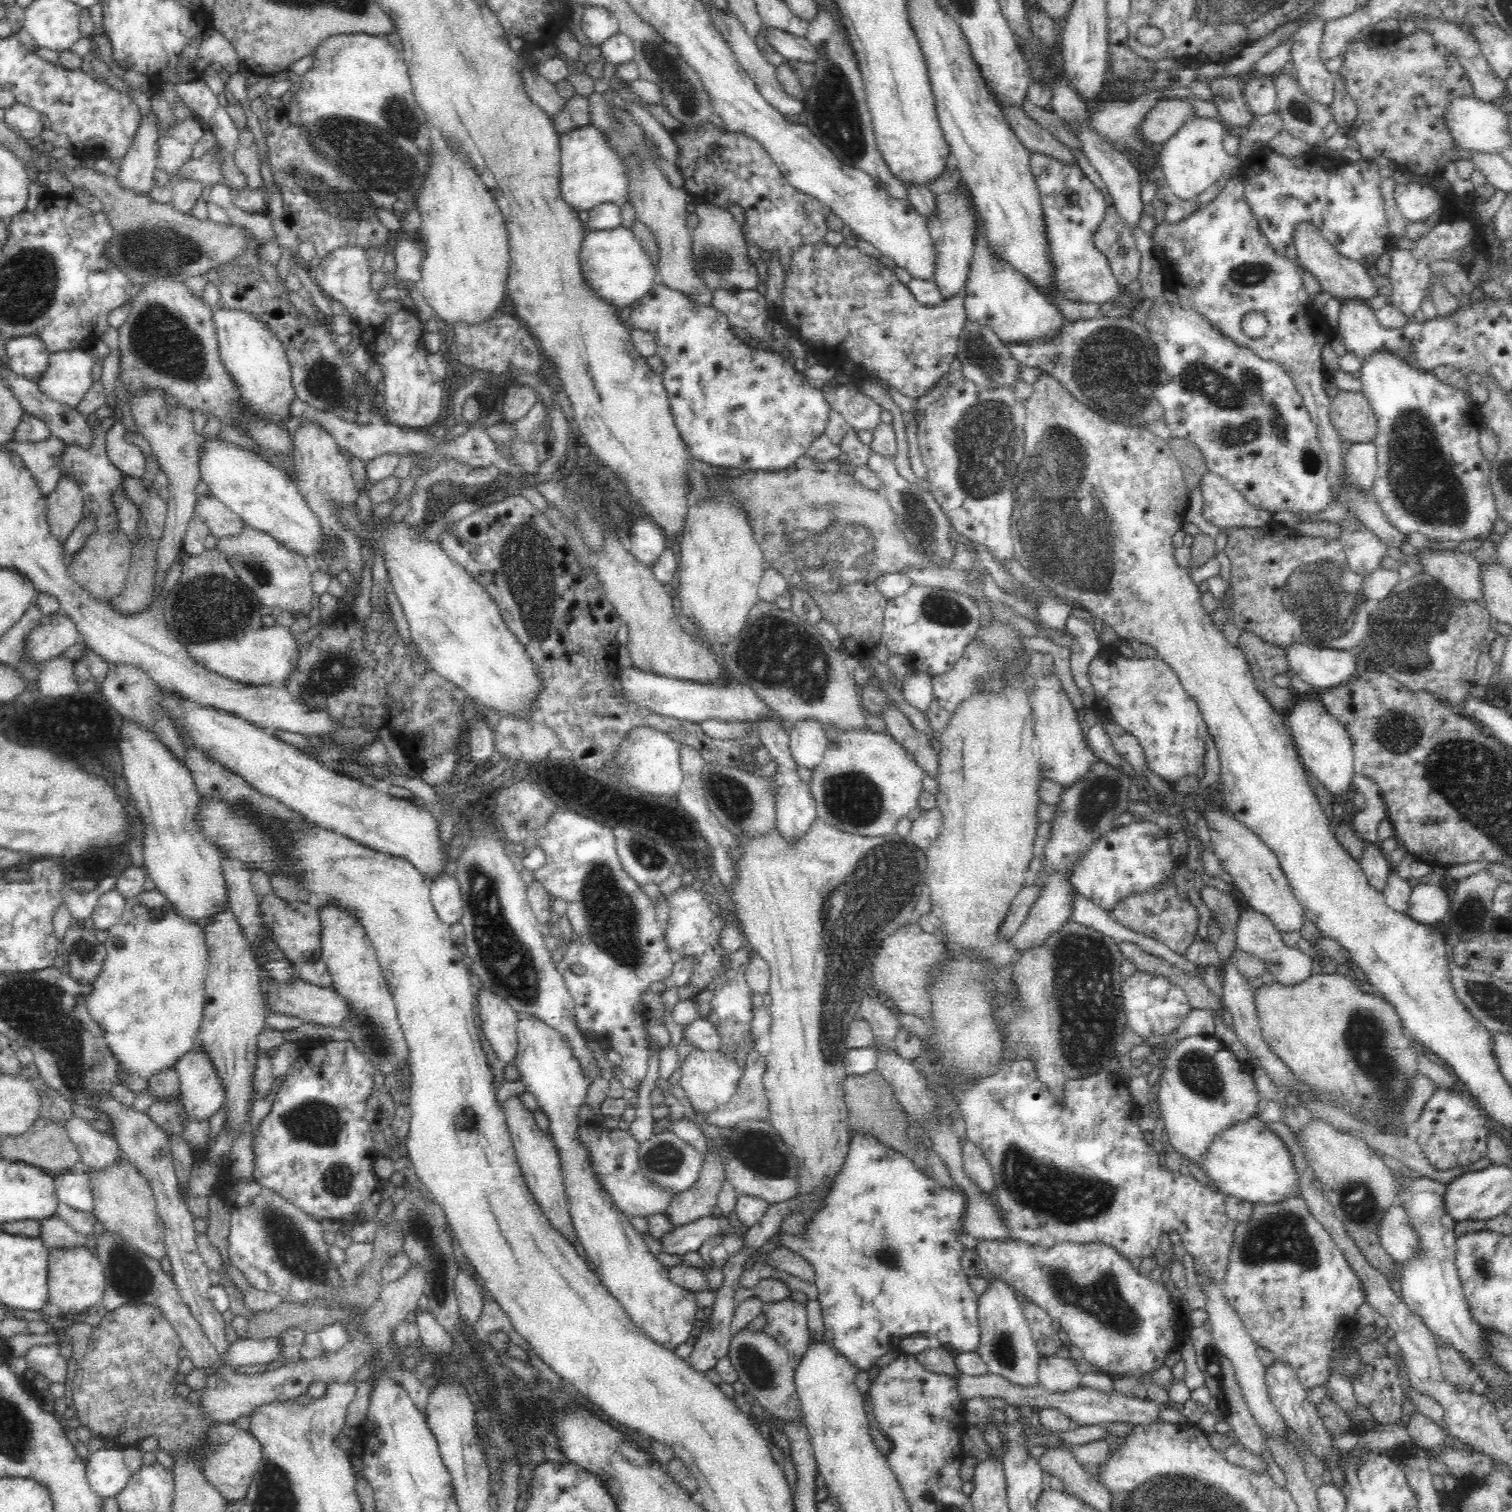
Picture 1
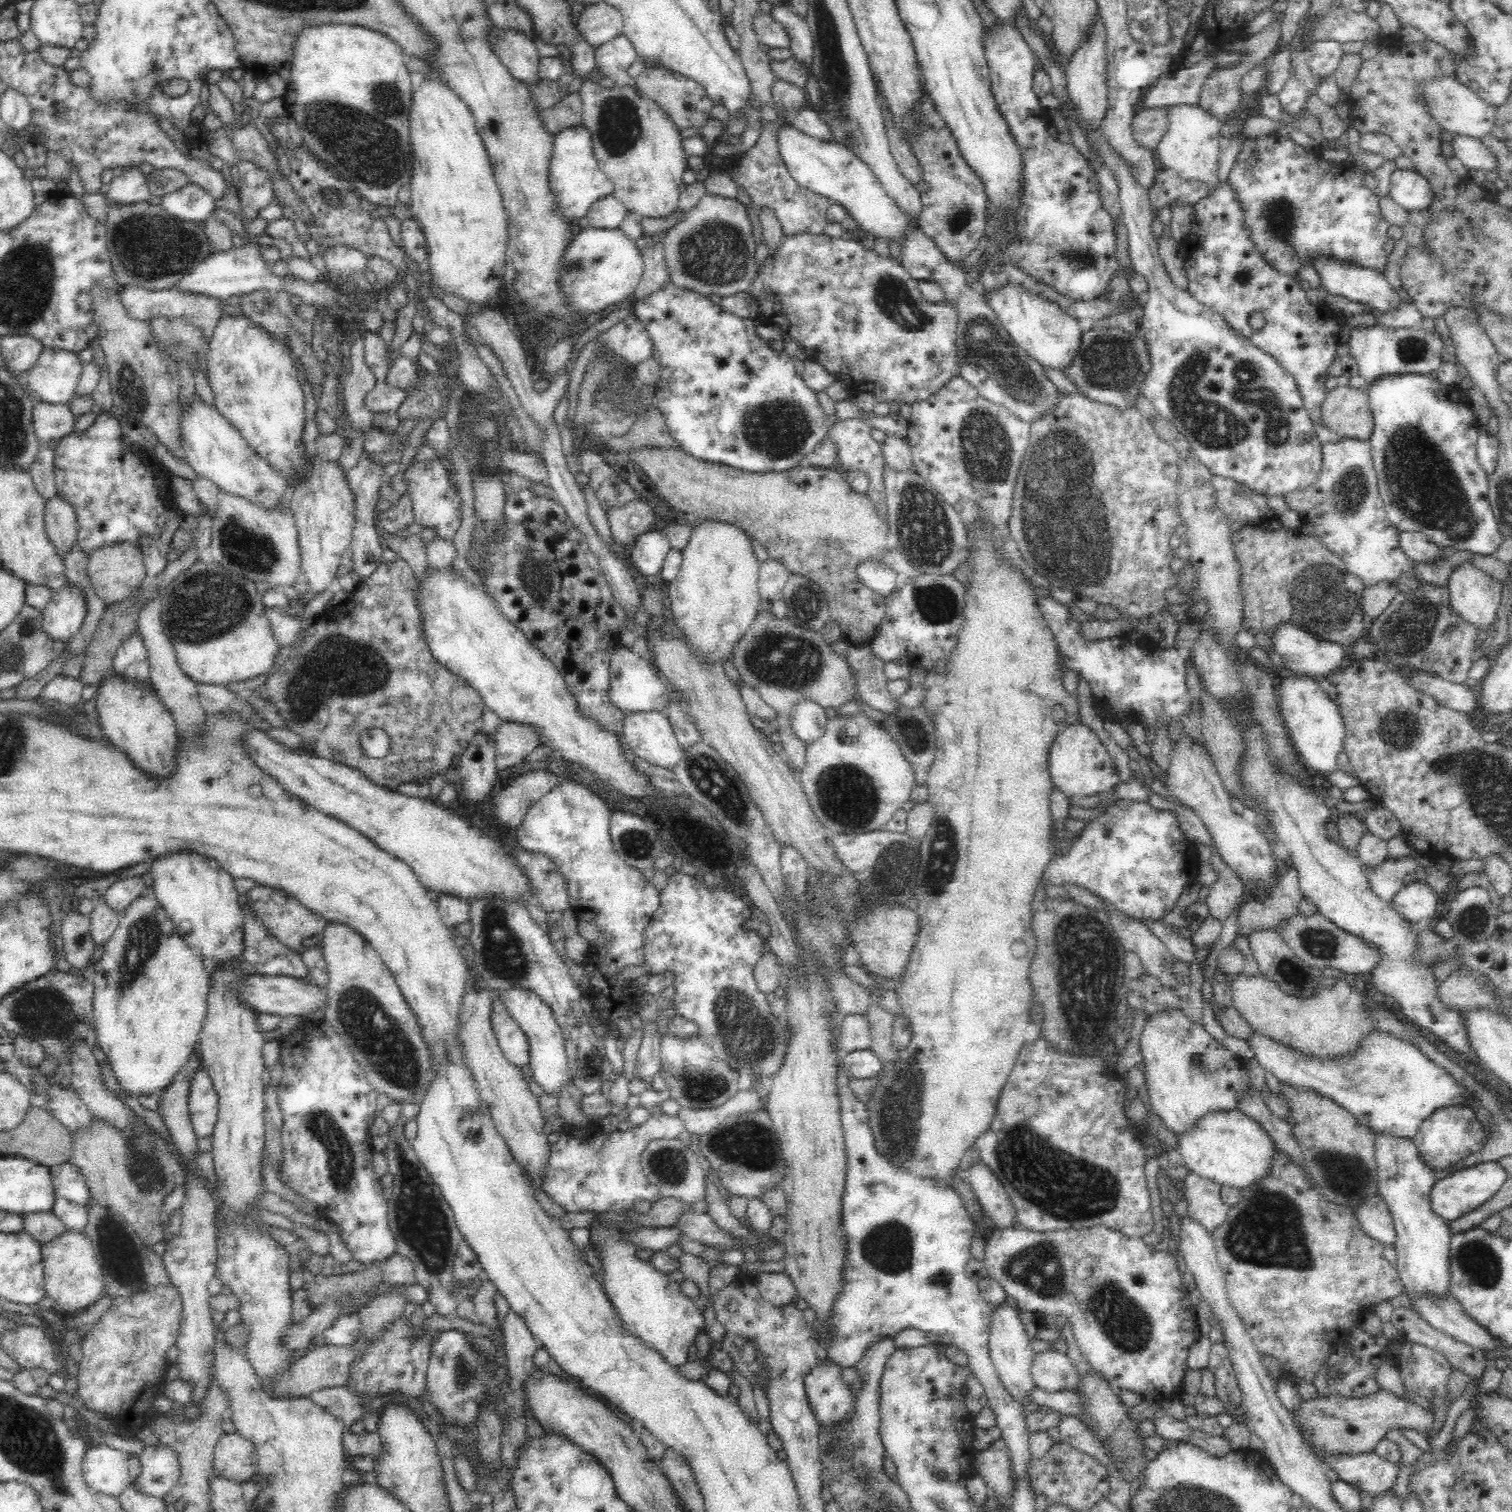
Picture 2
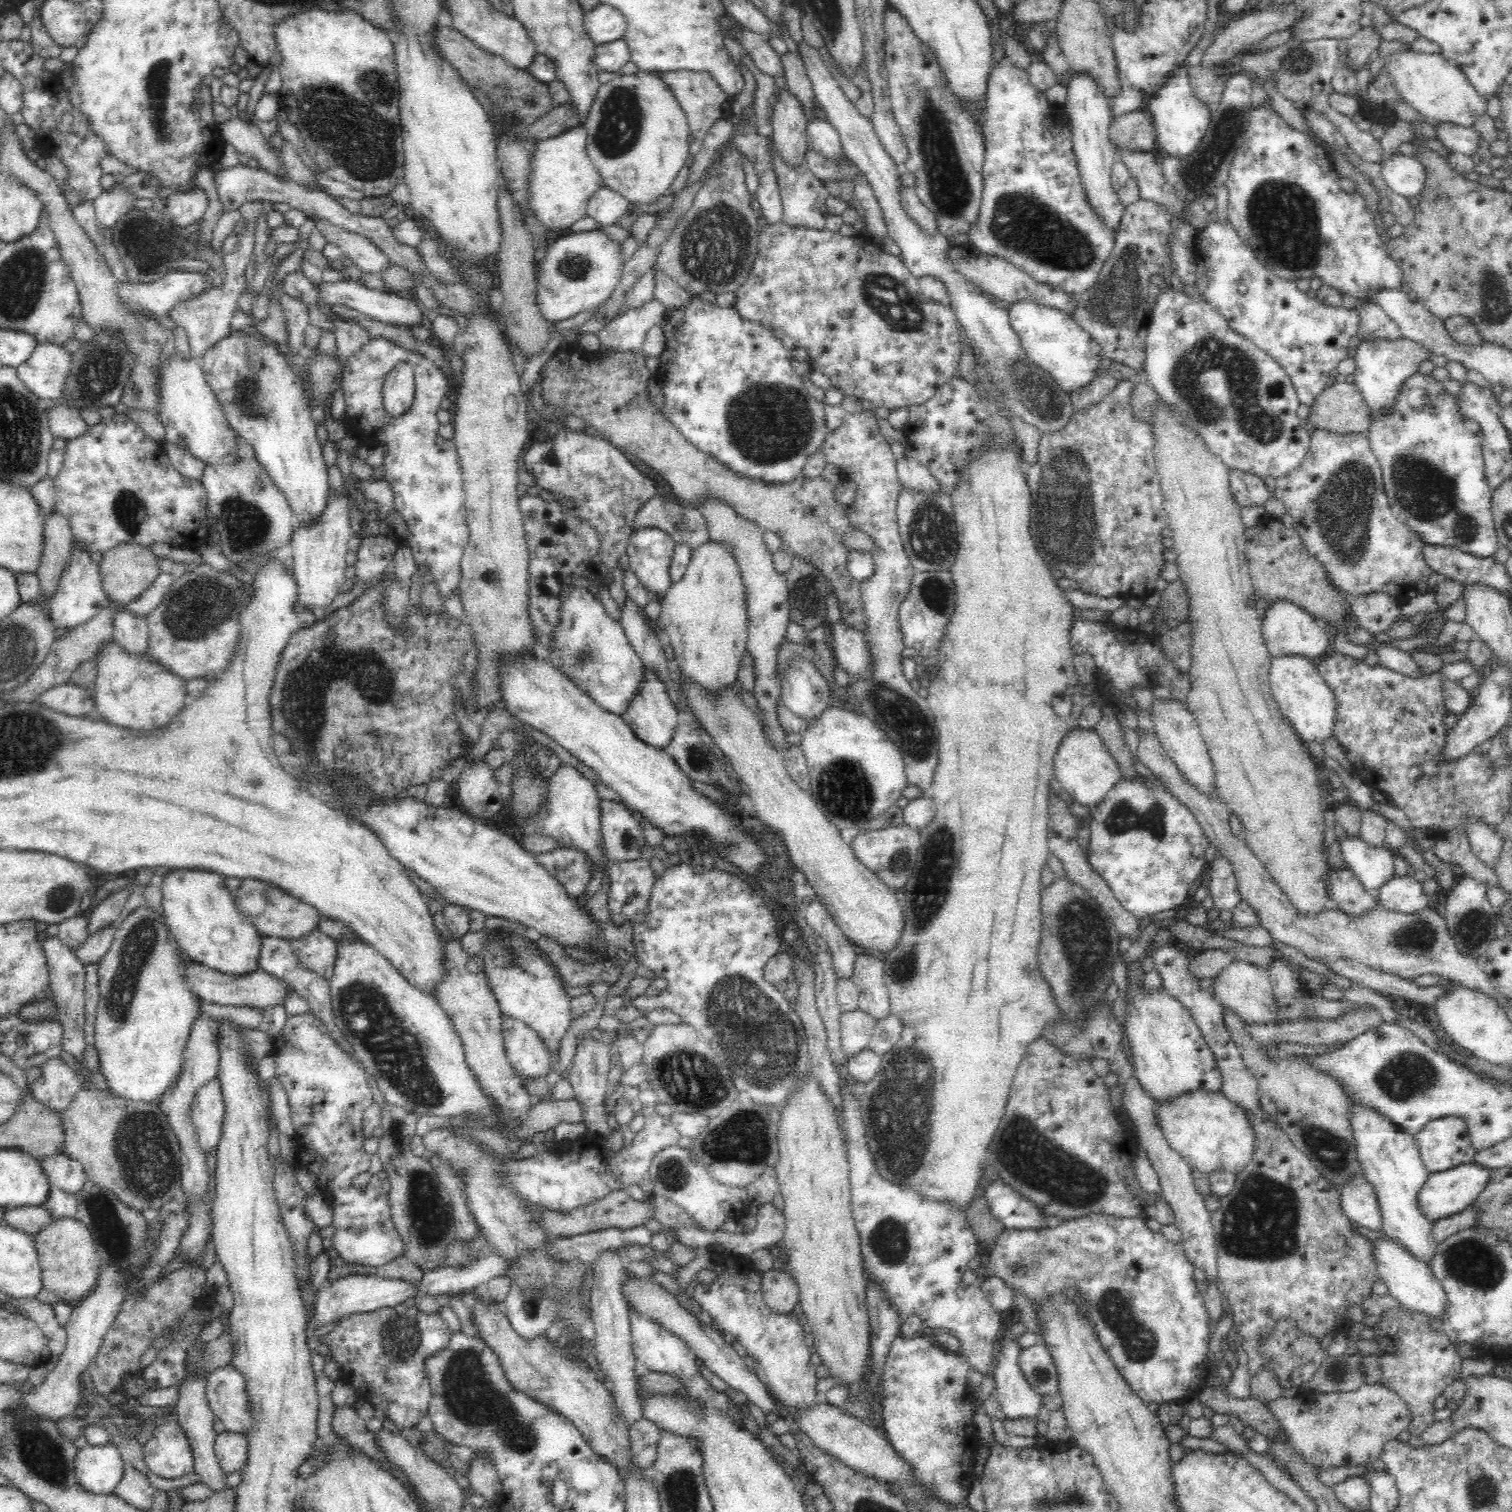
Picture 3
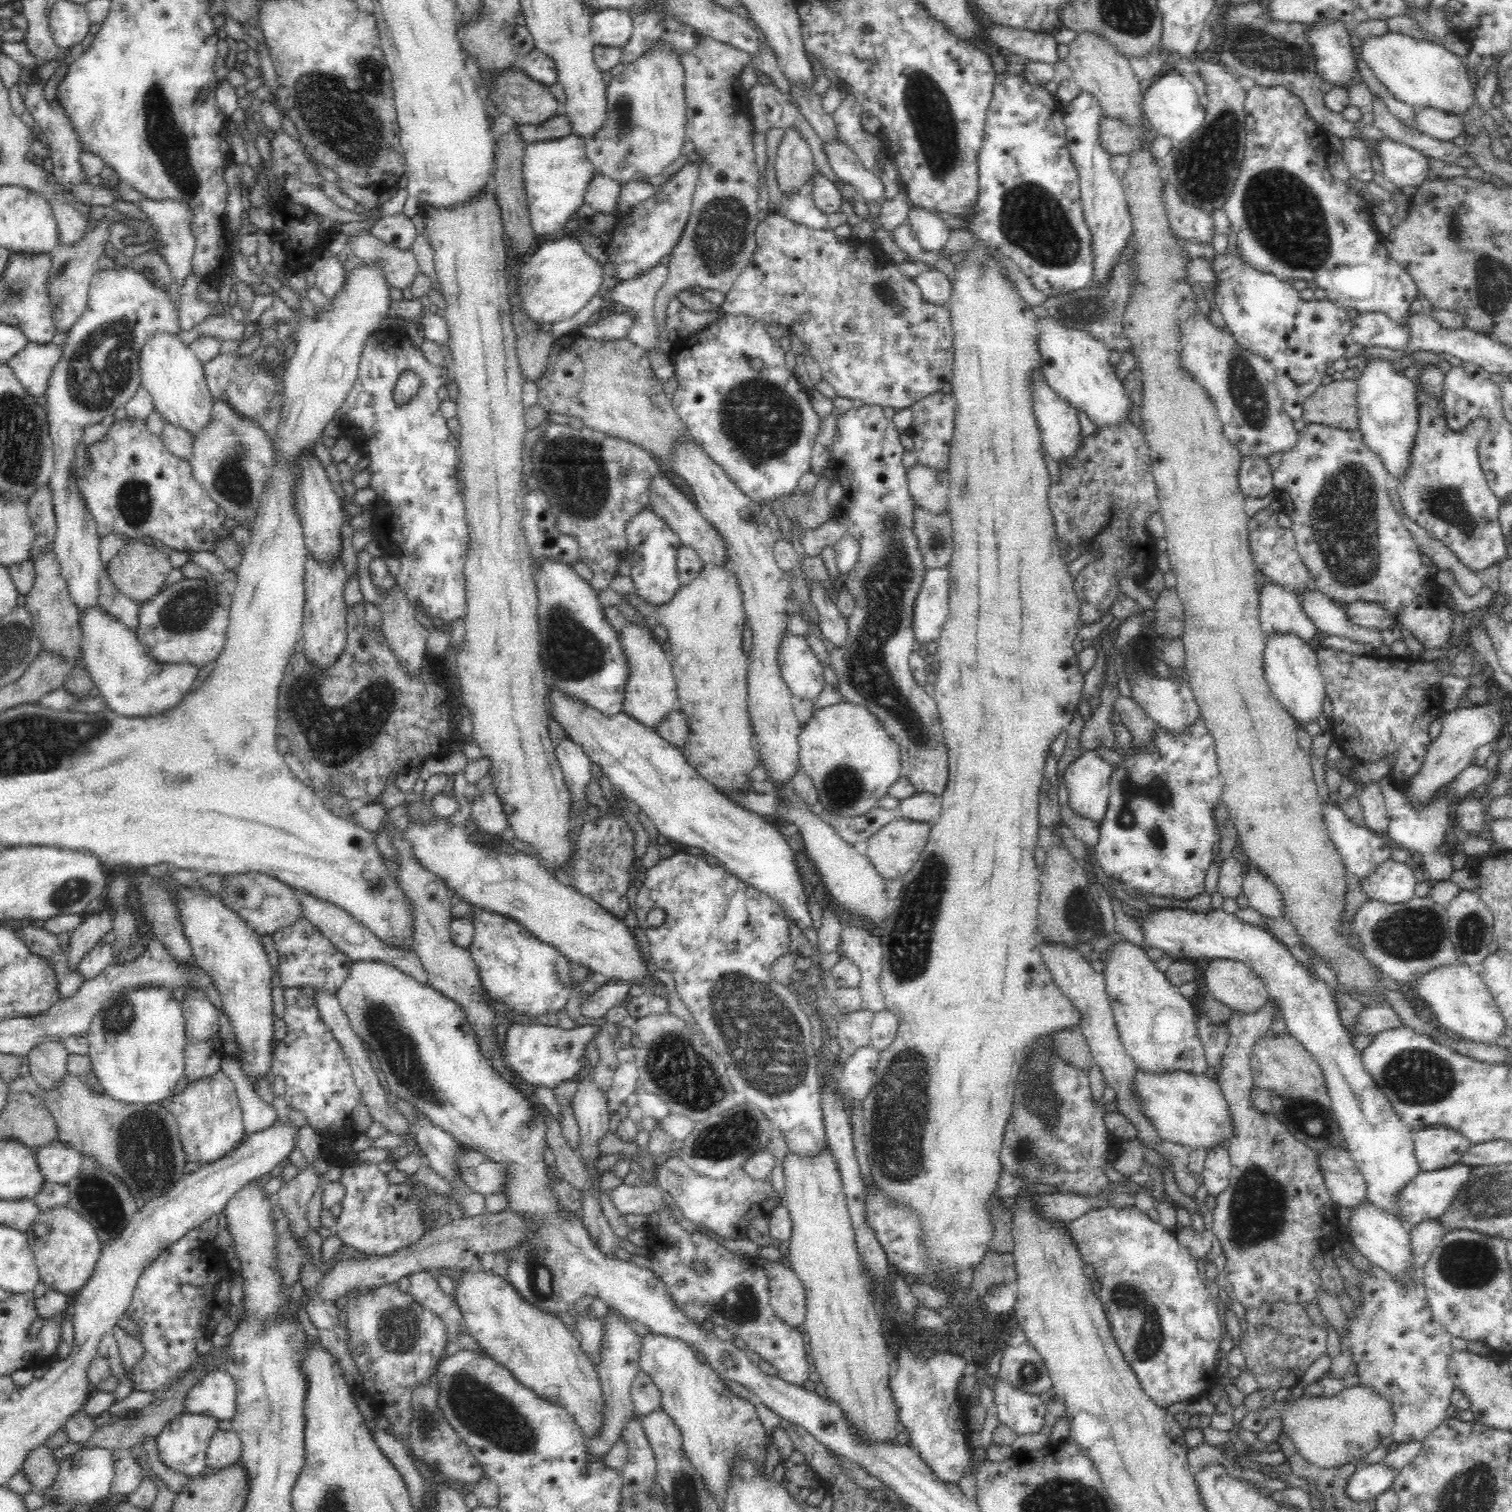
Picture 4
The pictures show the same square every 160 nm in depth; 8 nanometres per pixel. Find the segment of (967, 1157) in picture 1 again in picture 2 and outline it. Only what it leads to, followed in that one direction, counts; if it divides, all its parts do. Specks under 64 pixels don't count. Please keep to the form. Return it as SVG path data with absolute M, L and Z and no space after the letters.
M975 1154L974 1162L968 1167L968 1183L980 1203L984 1216L989 1217L997 1229L1015 1226L1014 1205L1006 1194L1002 1183L987 1164Z

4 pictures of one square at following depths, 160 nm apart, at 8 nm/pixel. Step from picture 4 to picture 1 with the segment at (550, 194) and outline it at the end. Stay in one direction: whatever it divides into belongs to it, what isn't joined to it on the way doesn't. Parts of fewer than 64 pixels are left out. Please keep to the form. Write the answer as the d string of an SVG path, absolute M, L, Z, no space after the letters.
M590 124L561 133L559 147L561 150L561 193L572 208L577 211L589 211L597 204L605 202L617 204L619 207L625 203L629 187L627 164L599 128Z

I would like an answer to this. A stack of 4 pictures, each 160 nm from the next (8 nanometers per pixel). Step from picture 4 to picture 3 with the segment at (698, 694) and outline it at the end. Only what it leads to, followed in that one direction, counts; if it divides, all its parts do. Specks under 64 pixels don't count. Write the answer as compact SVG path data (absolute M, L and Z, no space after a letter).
M709 539L695 548L690 556L690 562L678 582L671 583L668 591L662 597L661 613L655 624L664 628L670 636L674 659L679 664L681 672L688 678L695 680L710 694L732 686L740 671L744 653L747 651L748 613L746 606L746 587L742 580L741 568L727 544Z

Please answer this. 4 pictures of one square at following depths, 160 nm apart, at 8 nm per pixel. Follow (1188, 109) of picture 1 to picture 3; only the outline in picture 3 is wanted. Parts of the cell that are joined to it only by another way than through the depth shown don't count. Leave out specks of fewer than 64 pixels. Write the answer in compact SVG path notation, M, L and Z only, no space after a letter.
M1132 111L1114 119L1109 135L1111 143L1117 148L1148 152L1156 146L1155 126L1146 111Z

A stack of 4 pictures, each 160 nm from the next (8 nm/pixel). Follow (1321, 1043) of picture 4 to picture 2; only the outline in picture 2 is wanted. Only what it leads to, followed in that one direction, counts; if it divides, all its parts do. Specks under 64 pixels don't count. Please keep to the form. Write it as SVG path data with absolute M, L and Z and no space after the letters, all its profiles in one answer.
M1382 1133L1374 1135L1379 1195L1392 1213L1396 1229L1398 1262L1395 1270L1403 1287L1401 1295L1412 1300L1450 1296L1450 1244L1454 1232L1450 1231L1450 1221L1438 1217L1431 1206L1430 1195L1436 1177L1422 1163L1412 1139Z

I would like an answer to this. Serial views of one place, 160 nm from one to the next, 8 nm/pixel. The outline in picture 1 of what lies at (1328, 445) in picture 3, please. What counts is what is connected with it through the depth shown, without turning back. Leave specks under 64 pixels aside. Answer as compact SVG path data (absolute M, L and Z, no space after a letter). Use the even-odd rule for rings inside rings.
M1372 441L1352 443L1351 448L1345 451L1344 470L1345 478L1351 486L1360 490L1372 490L1374 479L1377 473L1377 448ZM1347 510L1346 518L1339 526L1342 527L1342 536L1338 540L1354 572L1364 577L1381 566L1380 560L1386 556L1386 545L1369 532L1356 515Z

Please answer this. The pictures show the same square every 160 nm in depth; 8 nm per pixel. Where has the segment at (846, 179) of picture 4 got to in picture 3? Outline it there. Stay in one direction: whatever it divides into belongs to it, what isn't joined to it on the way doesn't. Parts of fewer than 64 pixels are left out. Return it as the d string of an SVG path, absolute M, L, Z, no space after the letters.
M821 116L806 122L806 138L808 146L826 158L843 156L838 131Z

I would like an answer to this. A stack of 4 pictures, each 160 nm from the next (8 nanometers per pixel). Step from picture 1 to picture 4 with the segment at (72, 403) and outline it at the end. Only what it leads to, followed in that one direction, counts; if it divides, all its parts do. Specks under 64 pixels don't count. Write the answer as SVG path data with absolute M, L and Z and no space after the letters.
M29 342L16 356L7 362L14 369L16 378L26 393L36 398L45 396L50 386L50 375L61 362L63 348L55 343Z

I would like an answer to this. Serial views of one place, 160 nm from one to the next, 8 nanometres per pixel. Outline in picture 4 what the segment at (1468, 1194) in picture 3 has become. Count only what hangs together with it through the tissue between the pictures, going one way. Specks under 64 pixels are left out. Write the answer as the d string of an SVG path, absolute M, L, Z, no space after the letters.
M1458 1162L1448 1168L1428 1172L1420 1171L1406 1186L1399 1192L1397 1206L1402 1213L1404 1226L1414 1227L1425 1221L1439 1220L1442 1213L1446 1212L1453 1200L1457 1198L1458 1191L1469 1182L1472 1166Z

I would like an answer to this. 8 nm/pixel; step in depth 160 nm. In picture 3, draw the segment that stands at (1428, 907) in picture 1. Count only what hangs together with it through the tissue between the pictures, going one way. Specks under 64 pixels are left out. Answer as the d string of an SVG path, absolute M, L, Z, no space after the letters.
M1412 873L1402 878L1395 877L1376 895L1380 904L1391 911L1412 914L1430 907L1430 897L1424 894L1422 884L1413 878Z

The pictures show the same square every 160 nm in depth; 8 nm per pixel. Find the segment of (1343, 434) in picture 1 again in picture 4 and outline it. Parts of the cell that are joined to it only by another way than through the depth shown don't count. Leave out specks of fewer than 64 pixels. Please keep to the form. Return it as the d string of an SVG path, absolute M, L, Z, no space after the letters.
M1342 379L1318 388L1303 404L1303 424L1359 430L1357 383Z

